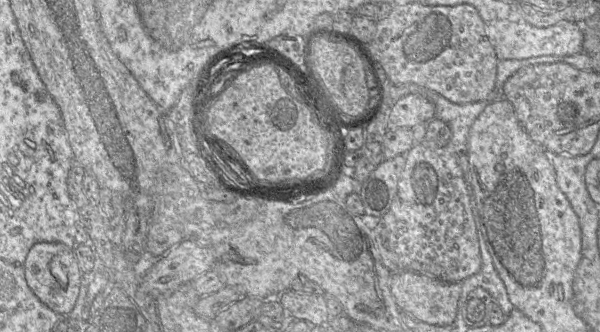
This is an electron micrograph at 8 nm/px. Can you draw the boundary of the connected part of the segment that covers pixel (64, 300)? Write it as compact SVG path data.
M36 243L27 254L24 271L28 287L44 305L60 315L68 315L73 310L83 275L73 248L63 243Z

